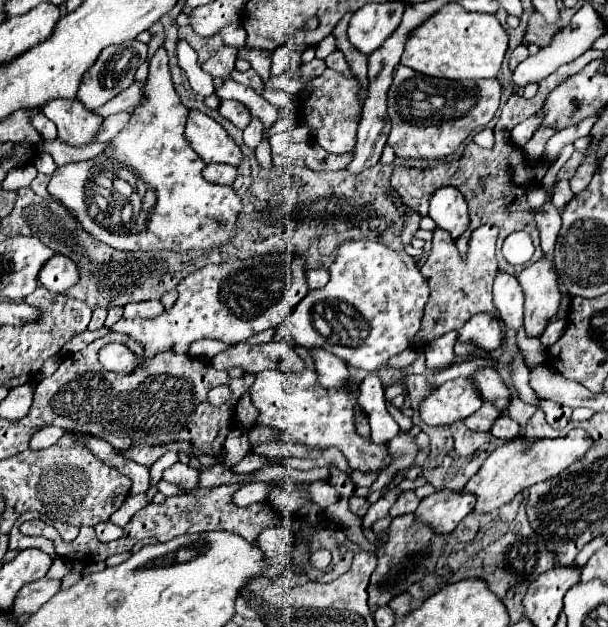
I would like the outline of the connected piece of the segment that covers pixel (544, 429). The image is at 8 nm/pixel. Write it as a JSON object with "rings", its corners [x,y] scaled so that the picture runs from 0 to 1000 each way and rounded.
{"rings":[[[882,654],[882,660],[868,670],[868,679],[865,679],[865,692],[868,699],[913,699],[916,695],[929,695],[936,689],[942,671],[936,671],[934,678],[921,686],[910,684],[901,673],[898,673],[898,663],[891,654]]]}

